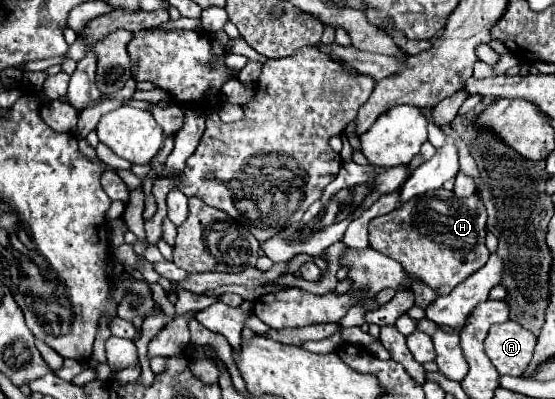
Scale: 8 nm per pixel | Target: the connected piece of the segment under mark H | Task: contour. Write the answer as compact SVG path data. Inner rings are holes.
M436 189L404 203L400 209L370 221L370 247L396 259L426 285L446 295L468 275L486 265L490 251L484 245L486 209L476 195L458 199L452 191Z

